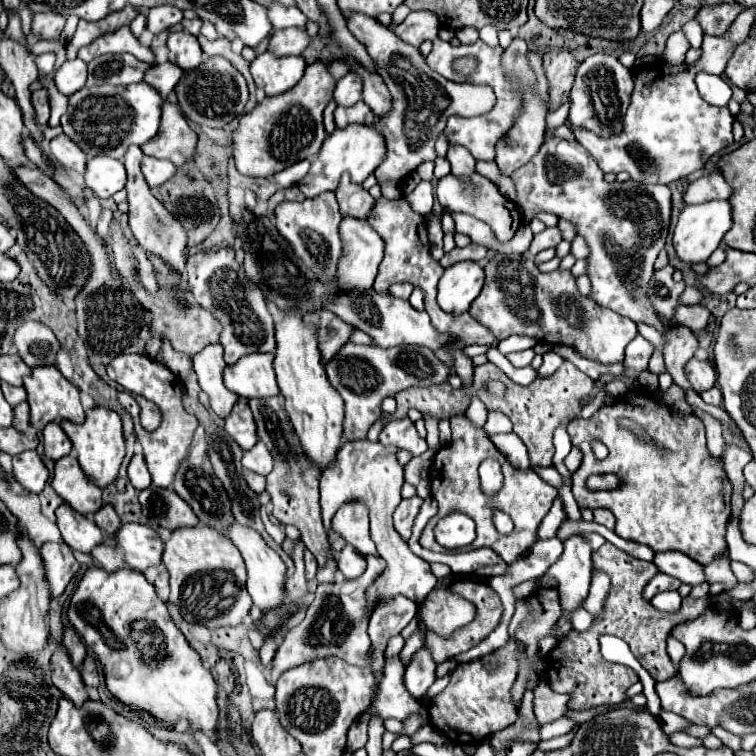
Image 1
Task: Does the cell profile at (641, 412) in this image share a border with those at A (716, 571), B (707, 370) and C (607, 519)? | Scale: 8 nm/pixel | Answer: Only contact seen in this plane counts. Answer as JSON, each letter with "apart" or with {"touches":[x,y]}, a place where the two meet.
{"A":{"touches":[715,560]},"B":"apart","C":{"touches":[610,512]}}

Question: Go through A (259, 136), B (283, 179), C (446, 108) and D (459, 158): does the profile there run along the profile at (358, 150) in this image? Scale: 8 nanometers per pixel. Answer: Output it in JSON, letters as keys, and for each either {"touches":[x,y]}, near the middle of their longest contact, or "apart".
{"A":{"touches":[319,148]},"B":{"touches":[306,173]},"C":{"touches":[385,143]},"D":"apart"}

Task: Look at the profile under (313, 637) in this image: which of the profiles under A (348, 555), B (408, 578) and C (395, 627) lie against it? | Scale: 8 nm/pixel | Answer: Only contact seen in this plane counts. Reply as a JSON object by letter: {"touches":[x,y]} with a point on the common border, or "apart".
{"A":{"touches":[360,575]},"B":{"touches":[384,562]},"C":{"touches":[367,628]}}

